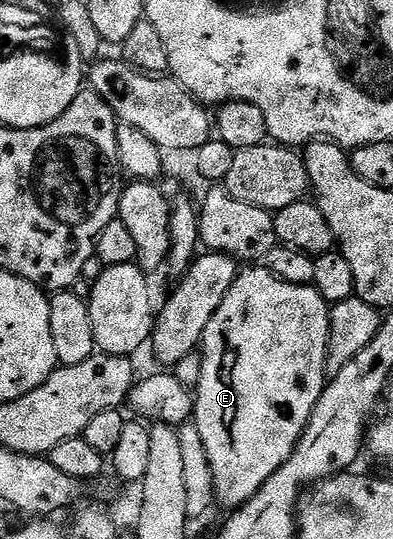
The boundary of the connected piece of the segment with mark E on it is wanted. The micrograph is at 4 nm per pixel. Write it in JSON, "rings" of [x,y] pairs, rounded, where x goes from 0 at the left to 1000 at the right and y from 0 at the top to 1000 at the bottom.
{"rings":[[[623,495],[611,501],[588,525],[567,562],[557,562],[557,577],[537,584],[537,599],[527,599],[527,614],[517,622],[506,653],[517,666],[517,696],[511,709],[501,712],[496,724],[496,750],[491,753],[491,772],[496,785],[506,792],[506,807],[517,814],[517,829],[527,829],[527,852],[537,859],[537,881],[542,883],[542,918],[555,939],[565,937],[573,948],[606,944],[751,837],[781,785],[791,777],[791,763],[802,763],[802,748],[812,748],[812,733],[827,724],[832,712],[832,694],[827,675],[832,673],[832,636],[837,635],[837,560],[812,547],[812,540],[794,529],[753,529],[730,525],[710,518],[682,499],[682,495]]]}

